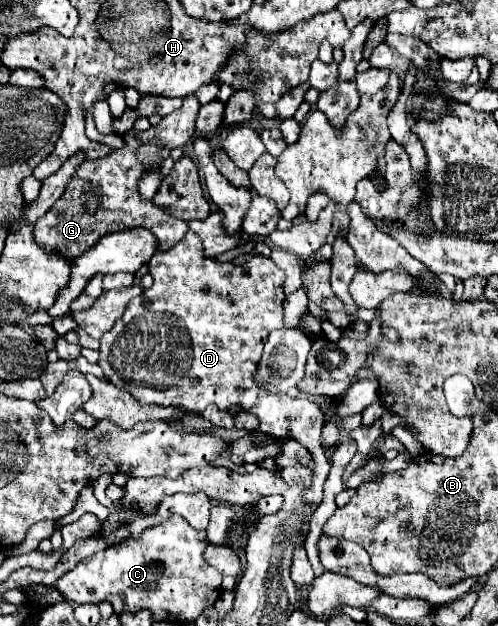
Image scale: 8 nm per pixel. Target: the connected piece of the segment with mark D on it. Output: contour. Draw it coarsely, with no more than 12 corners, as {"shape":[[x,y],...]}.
{"shape":[[187,232],[101,338],[109,382],[201,414],[239,404],[331,466],[323,412],[255,382],[283,270]]}

